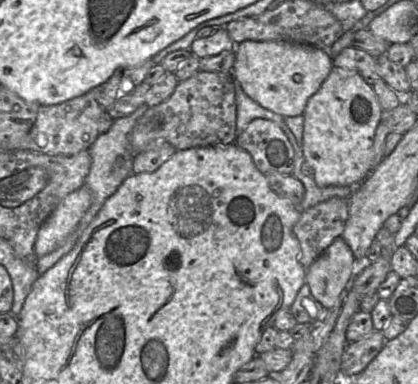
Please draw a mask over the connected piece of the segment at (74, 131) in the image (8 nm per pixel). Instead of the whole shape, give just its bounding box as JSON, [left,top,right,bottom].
[22,60,153,155]

